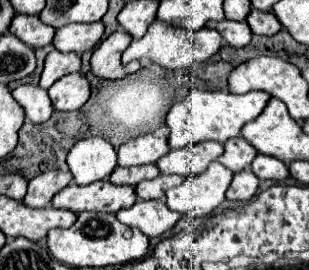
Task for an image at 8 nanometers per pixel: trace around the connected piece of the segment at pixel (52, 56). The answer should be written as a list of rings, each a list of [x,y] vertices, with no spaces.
[[[52,50],[46,56],[46,64],[44,64],[44,72],[40,76],[40,86],[42,88],[50,88],[56,80],[60,80],[66,74],[78,72],[80,70],[80,56],[76,52],[58,52]]]

